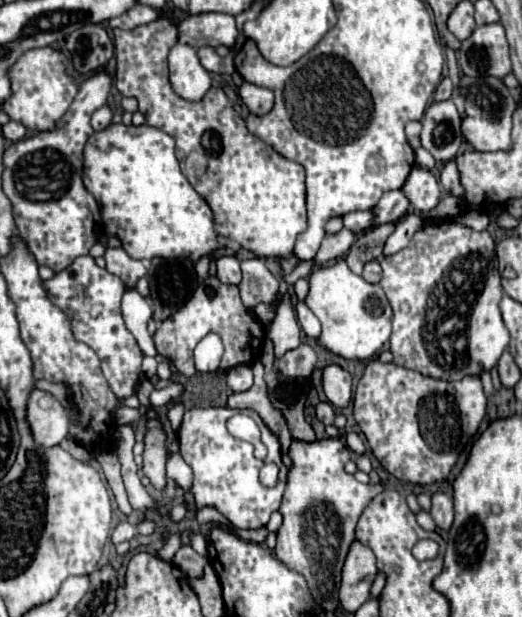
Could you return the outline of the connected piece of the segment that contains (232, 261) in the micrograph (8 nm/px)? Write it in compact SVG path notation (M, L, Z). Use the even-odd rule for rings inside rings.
M224 255L216 261L218 265L218 279L222 283L230 283L230 285L238 285L242 281L242 273L240 273L240 261L232 255Z

